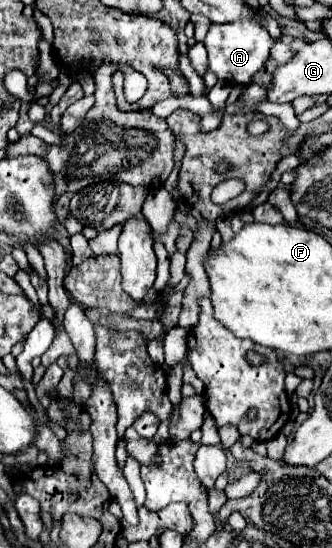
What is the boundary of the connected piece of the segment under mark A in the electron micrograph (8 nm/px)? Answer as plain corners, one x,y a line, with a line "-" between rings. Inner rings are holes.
235,21
223,25
211,25
205,37
205,47
209,53
207,71
213,71
219,79
231,85
251,85
253,75
261,71
269,59
271,47
277,41
267,33
265,27
249,23
249,21

